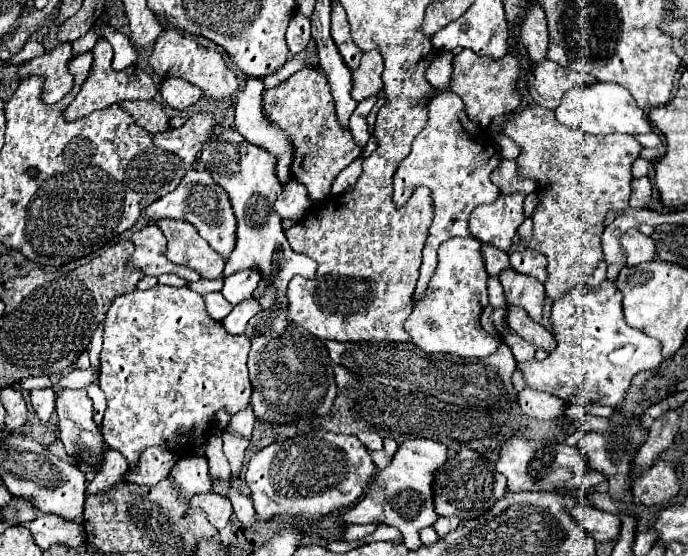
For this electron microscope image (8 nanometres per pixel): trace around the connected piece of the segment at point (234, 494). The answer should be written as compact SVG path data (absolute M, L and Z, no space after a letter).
M213 482L213 490L219 492L219 494L225 494L229 496L235 512L237 512L237 518L241 520L243 528L245 530L253 530L253 524L255 524L255 508L251 504L251 498L241 494L237 488L233 488L231 484L215 484Z

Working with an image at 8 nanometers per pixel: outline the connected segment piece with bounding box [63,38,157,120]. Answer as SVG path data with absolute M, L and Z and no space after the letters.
M97 40L95 48L93 48L93 66L91 66L91 72L87 76L87 80L83 82L77 98L67 106L65 110L65 118L67 120L77 120L81 116L87 116L95 110L101 110L101 108L107 108L111 104L117 104L121 100L151 100L155 94L157 94L157 88L151 80L151 76L139 68L139 66L127 66L123 70L115 70L111 66L111 60L113 60L113 48L107 40Z

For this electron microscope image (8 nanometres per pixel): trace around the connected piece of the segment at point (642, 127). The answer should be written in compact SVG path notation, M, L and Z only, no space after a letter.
M591 84L591 86L577 86L565 94L561 100L561 106L555 110L555 116L559 122L571 128L581 128L587 134L649 134L653 132L651 122L647 120L645 112L637 106L635 98L629 94L629 90L617 86L617 84Z

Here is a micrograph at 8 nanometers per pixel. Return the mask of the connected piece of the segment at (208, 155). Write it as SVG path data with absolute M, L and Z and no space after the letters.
M227 130L207 144L207 148L199 156L199 162L213 176L213 180L229 194L237 218L237 242L233 252L229 254L221 280L200 279L197 282L189 282L187 287L202 295L209 293L204 297L208 314L214 320L223 320L233 308L221 292L216 292L222 289L224 278L241 270L259 270L261 280L265 282L265 290L261 292L261 298L257 298L261 310L249 320L245 328L245 336L251 336L251 352L247 366L253 384L253 412L257 419L281 426L293 420L329 416L333 400L337 396L337 386L327 348L305 328L297 328L293 322L289 322L285 314L285 292L289 280L295 274L317 272L317 264L311 258L301 256L289 248L281 218L273 210L273 204L283 190L279 180L275 178L277 160L267 150L249 144L239 132Z

